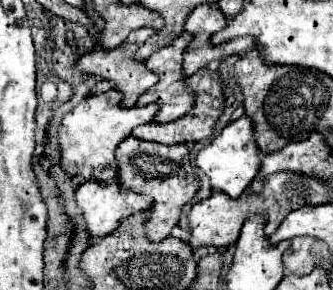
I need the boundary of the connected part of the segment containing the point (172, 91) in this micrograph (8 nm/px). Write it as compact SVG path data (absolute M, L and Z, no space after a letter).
M183 32L171 46L157 50L157 52L145 62L151 72L157 72L157 74L159 74L159 82L157 82L153 88L149 88L149 90L139 98L137 106L145 106L145 104L149 104L149 102L159 102L159 104L161 104L161 112L155 116L155 122L171 122L171 120L177 120L179 116L185 116L185 114L193 108L193 104L195 104L195 94L193 94L191 88L187 88L185 76L183 76L183 52L185 52L185 48L189 46L191 38L193 38L193 36L191 36L189 32Z

